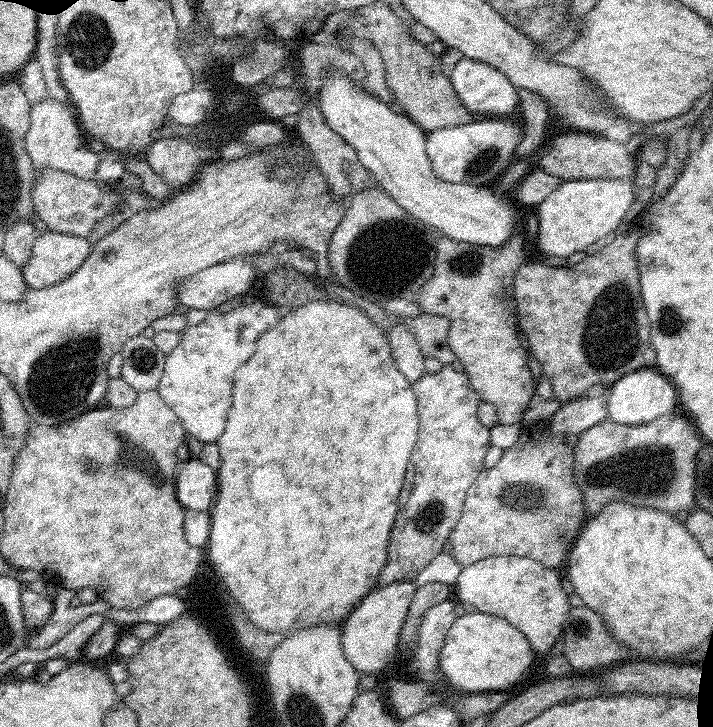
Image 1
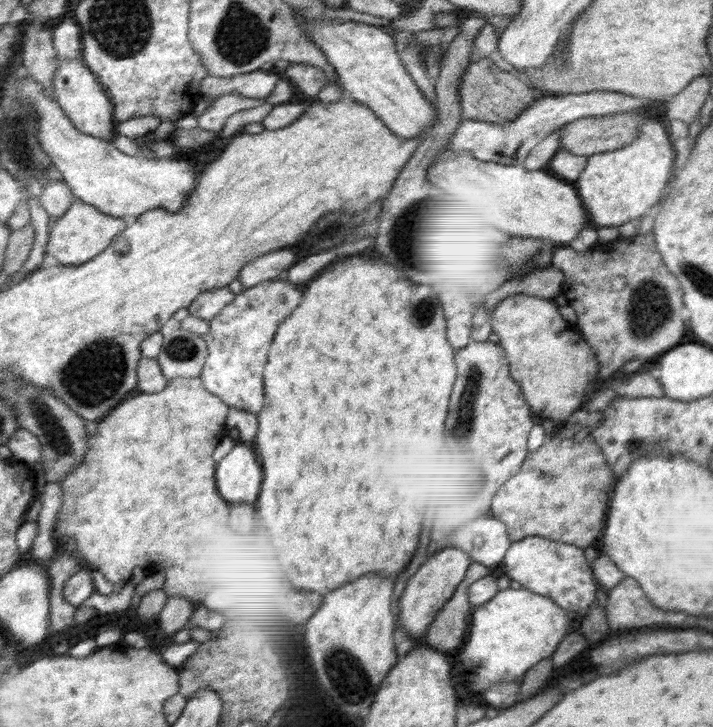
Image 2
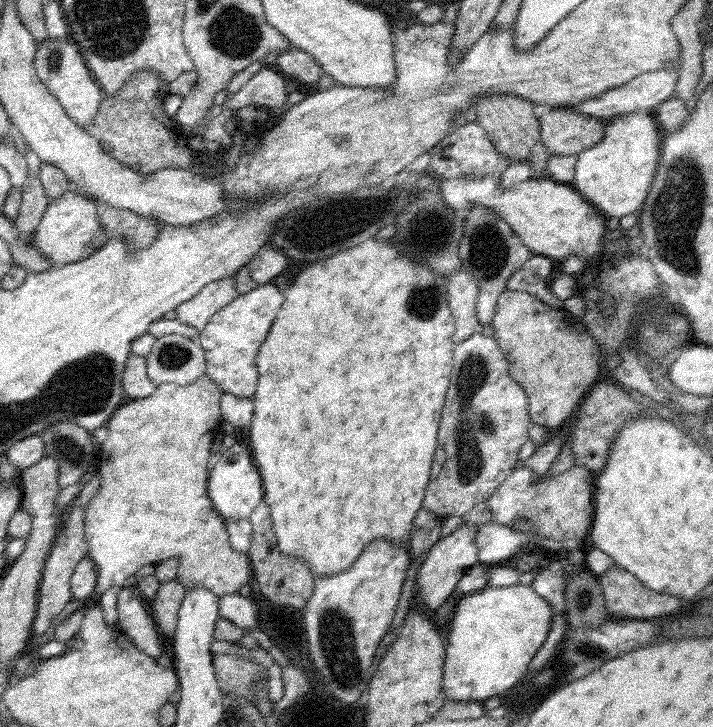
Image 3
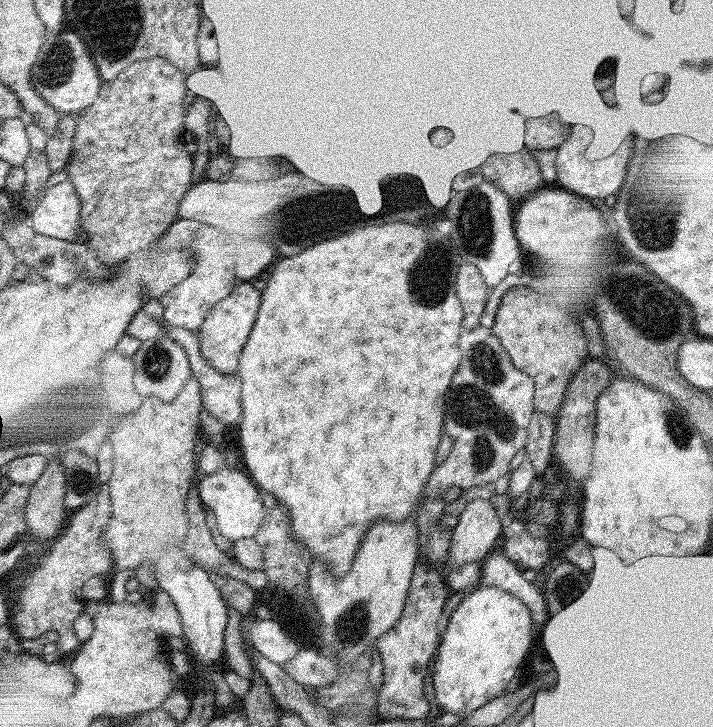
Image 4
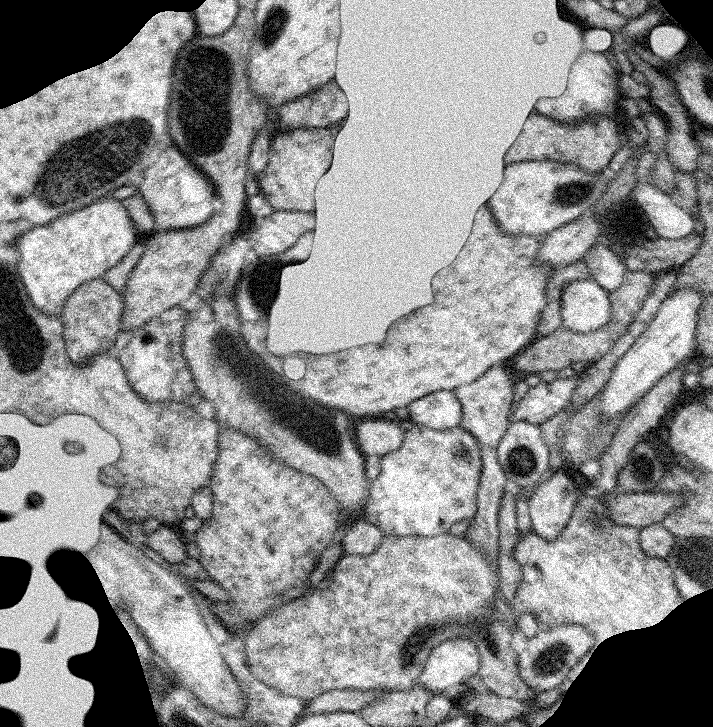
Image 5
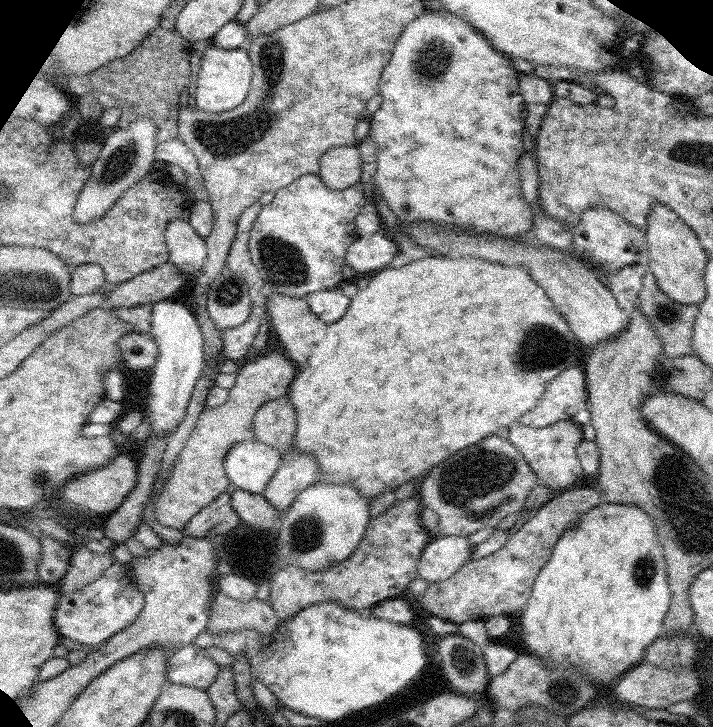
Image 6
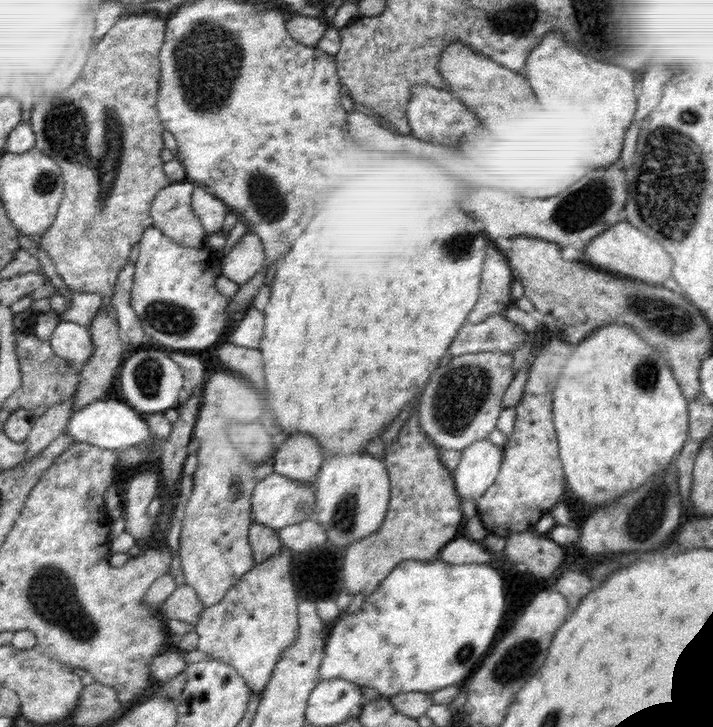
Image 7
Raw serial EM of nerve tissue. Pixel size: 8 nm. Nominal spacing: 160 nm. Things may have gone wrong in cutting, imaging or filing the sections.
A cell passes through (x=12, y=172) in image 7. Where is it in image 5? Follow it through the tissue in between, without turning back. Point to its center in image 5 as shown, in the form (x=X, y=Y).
(x=448, y=665)

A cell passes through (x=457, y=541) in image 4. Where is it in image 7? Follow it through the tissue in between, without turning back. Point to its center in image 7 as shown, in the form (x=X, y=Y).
(x=480, y=462)

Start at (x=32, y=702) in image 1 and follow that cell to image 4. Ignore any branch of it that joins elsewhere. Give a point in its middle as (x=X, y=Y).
(x=124, y=670)

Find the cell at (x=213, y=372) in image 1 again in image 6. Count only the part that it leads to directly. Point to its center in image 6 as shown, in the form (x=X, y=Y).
(x=329, y=306)

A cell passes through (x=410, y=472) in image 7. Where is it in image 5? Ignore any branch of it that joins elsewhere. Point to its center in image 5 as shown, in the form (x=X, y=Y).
(x=587, y=145)

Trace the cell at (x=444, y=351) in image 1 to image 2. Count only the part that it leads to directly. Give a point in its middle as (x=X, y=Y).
(x=548, y=283)

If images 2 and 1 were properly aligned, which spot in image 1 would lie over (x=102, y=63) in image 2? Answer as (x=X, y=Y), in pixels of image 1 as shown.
(x=62, y=80)

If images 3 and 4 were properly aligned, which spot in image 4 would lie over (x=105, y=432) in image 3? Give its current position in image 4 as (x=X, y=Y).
(x=103, y=447)

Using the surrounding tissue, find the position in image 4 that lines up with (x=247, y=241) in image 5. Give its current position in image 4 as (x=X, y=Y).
(x=488, y=254)

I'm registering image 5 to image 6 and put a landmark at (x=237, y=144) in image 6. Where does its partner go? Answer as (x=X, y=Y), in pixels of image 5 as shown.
(x=463, y=608)

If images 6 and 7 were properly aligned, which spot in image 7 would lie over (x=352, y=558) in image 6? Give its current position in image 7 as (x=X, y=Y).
(x=396, y=533)

